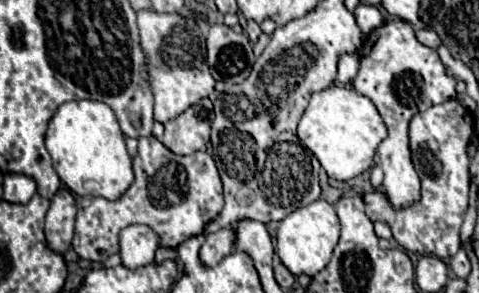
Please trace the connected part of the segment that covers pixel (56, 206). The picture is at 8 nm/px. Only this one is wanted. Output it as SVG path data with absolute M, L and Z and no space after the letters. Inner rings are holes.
M67 187L59 189L51 199L51 207L45 219L45 237L51 251L63 255L71 247L75 213L77 213L77 205L71 191Z

